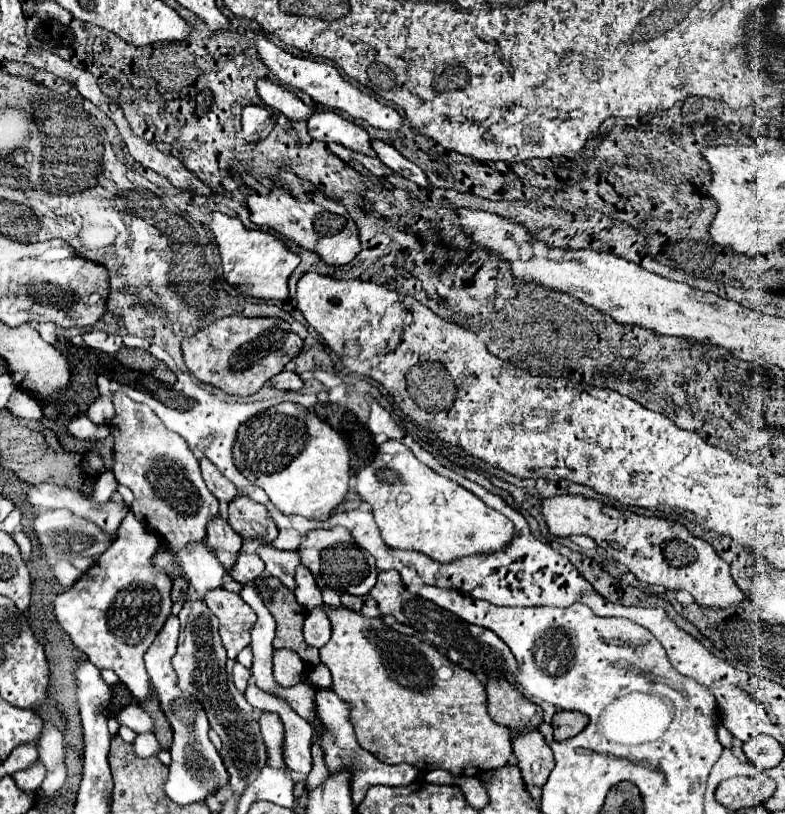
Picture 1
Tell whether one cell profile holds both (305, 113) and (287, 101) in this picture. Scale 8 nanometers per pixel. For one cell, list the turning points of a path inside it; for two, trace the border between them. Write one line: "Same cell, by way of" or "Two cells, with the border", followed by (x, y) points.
Same cell, by way of (296, 105)

